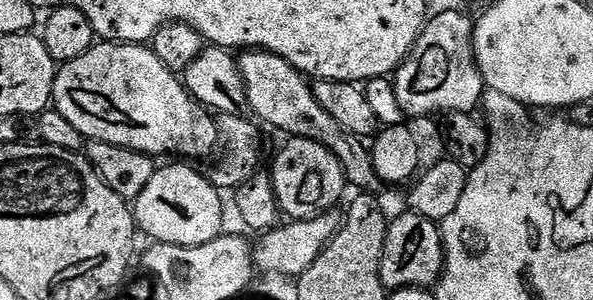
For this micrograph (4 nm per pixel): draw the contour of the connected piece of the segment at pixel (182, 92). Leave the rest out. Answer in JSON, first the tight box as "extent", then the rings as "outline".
{"extent":[52,41,218,161],"outline":[[[107,41],[97,42],[86,53],[82,53],[82,57],[63,64],[57,70],[56,83],[52,86],[52,103],[54,104],[54,110],[62,117],[66,117],[66,121],[70,121],[70,125],[74,125],[74,129],[78,129],[78,133],[88,141],[97,139],[98,141],[106,141],[110,145],[118,145],[122,149],[134,149],[143,155],[153,157],[172,155],[168,157],[183,157],[188,161],[196,161],[192,159],[200,159],[203,155],[210,154],[215,147],[217,150],[218,147],[218,123],[214,118],[213,112],[209,108],[203,107],[193,97],[188,91],[188,88],[184,86],[181,76],[177,72],[171,71],[169,67],[162,65],[162,61],[158,61],[158,57],[153,53],[151,46],[148,45],[138,43],[109,43]]]}

